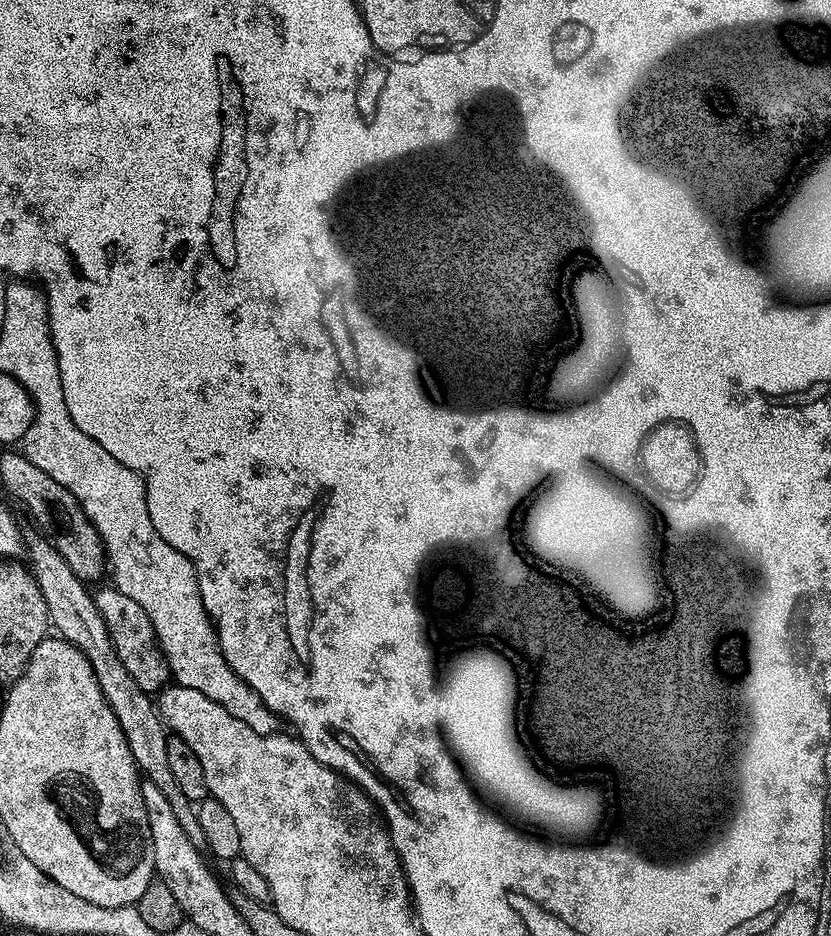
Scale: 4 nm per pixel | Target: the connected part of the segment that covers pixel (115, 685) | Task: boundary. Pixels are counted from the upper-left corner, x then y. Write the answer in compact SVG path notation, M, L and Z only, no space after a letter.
M31 531L24 532L26 560L38 590L46 602L49 625L55 629L60 639L70 642L80 650L86 662L90 664L90 670L94 672L94 678L98 680L98 686L110 710L114 712L122 734L126 736L126 746L130 746L130 754L141 777L162 790L190 842L197 846L203 845L204 835L202 826L198 826L197 805L190 798L186 798L186 794L182 794L178 782L174 782L174 773L170 771L170 762L166 755L166 742L170 733L160 718L153 697L144 692L142 686L138 686L138 682L130 678L130 670L122 666L122 658L118 658L114 642L110 642L106 622L98 610L93 593L90 590L88 592L89 587L85 581L80 580L78 574L74 574L74 570L70 570L70 562L66 562L66 558L62 558L62 554L54 550L54 546L45 536L40 535L39 531Z

